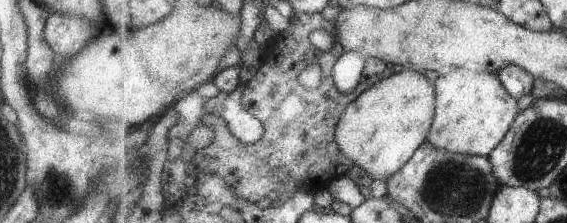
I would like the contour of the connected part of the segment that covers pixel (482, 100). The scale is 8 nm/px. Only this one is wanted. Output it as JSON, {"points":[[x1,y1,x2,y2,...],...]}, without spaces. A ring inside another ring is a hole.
{"points":[[466,66,444,72,435,83,437,88,437,113,428,143,453,153,491,155,506,138,515,123,516,117,521,113,520,106,518,106,519,98,506,88,499,74,480,66]]}

